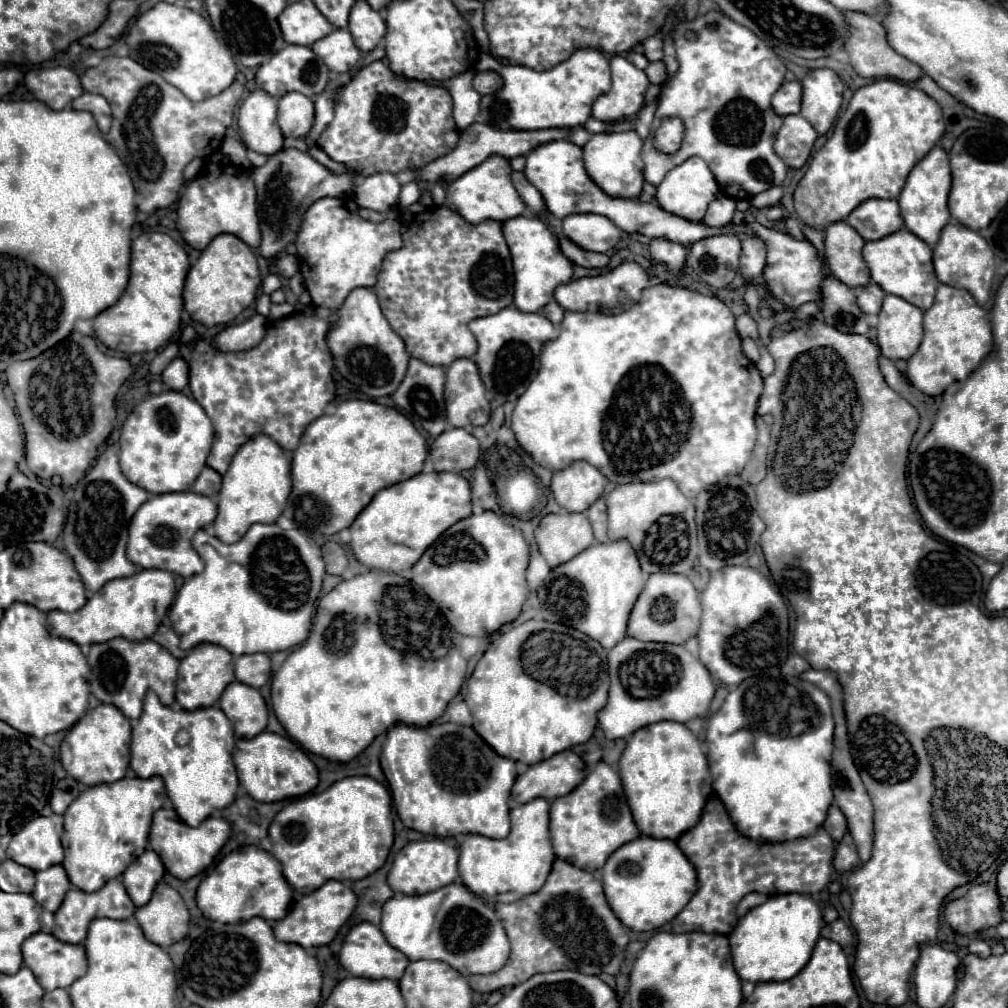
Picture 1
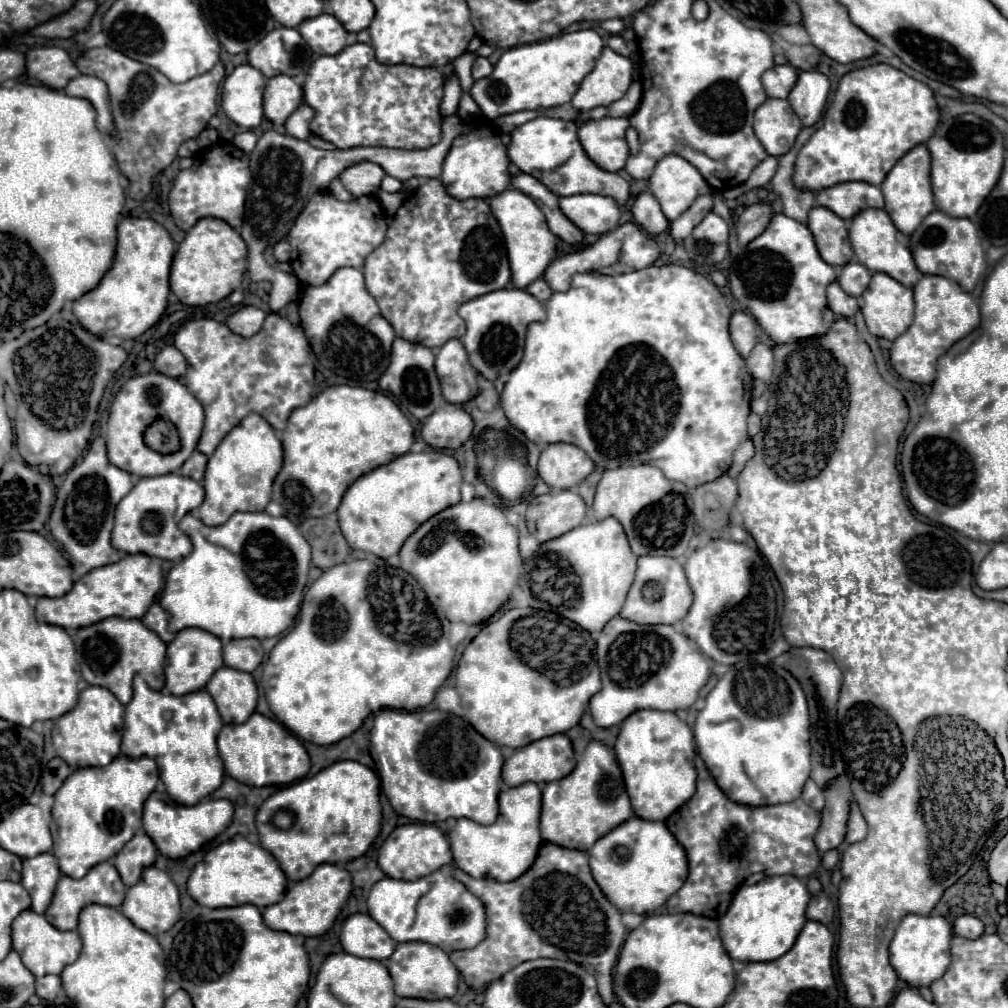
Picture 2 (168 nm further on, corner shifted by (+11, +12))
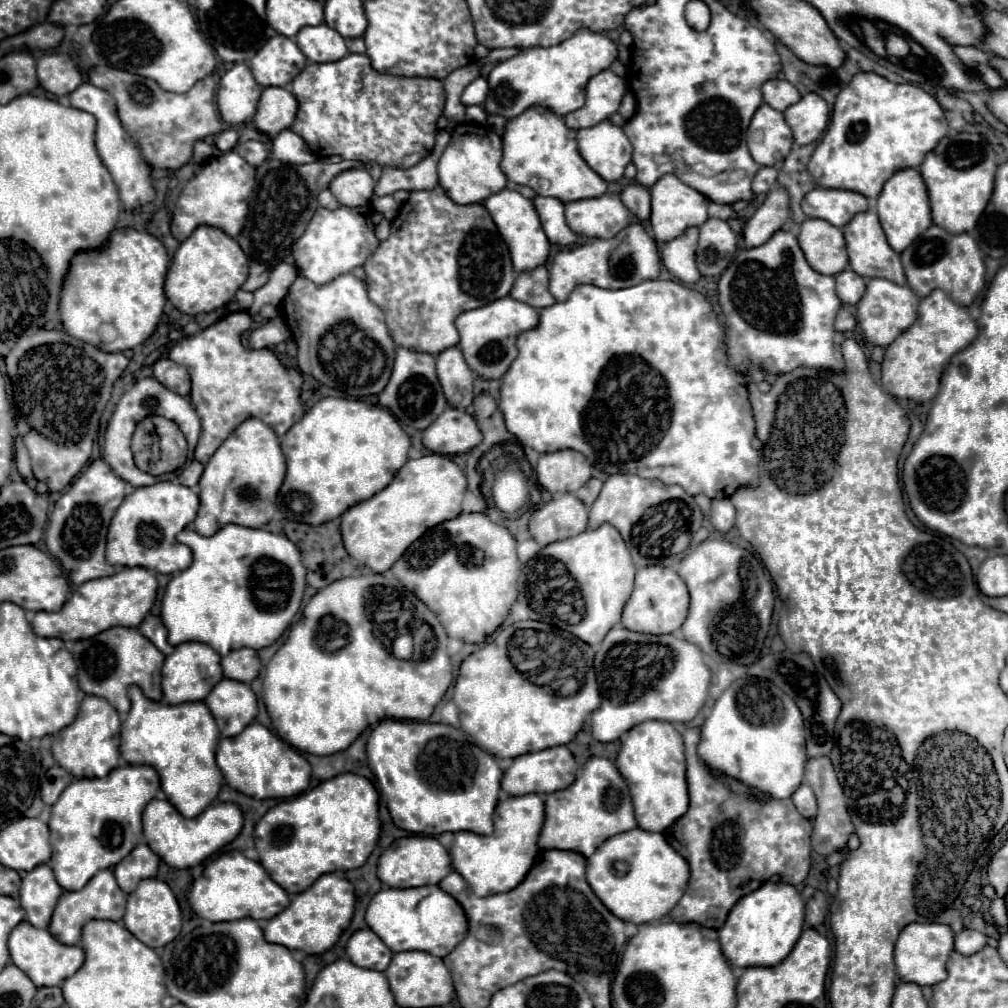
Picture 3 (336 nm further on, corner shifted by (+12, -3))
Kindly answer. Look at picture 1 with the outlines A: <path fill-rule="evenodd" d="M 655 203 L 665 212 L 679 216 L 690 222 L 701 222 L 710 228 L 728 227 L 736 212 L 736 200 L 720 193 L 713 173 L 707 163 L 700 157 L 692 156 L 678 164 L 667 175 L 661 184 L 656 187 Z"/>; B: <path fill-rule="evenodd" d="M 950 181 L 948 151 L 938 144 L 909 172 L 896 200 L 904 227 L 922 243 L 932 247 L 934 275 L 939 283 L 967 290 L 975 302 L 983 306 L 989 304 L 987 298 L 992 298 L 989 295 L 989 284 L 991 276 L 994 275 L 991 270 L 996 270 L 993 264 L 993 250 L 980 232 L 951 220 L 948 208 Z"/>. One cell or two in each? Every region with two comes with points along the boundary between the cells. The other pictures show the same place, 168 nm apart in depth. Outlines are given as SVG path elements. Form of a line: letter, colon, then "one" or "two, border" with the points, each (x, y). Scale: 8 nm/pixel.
A: two, border (720, 193), (705, 209), (701, 221)
B: two, border (950, 219), (942, 227), (933, 247)

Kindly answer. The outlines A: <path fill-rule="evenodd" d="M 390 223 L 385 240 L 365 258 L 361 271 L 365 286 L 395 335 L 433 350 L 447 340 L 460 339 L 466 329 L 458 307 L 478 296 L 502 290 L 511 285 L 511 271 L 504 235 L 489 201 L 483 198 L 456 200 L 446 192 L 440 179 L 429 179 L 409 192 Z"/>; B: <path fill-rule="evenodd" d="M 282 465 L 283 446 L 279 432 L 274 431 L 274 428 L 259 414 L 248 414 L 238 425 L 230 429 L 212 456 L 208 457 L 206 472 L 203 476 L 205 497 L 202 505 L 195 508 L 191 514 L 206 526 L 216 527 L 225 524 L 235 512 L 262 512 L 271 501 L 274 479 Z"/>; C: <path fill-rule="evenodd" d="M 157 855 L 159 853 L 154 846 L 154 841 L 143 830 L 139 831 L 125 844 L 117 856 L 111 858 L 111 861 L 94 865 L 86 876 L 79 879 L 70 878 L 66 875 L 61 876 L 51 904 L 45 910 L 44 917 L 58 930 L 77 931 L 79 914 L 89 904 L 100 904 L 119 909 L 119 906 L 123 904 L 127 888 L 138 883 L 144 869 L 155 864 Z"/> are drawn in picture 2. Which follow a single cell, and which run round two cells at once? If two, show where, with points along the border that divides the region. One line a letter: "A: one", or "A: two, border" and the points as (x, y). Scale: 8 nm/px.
A: one
B: one
C: two, border (111, 861), (121, 881), (127, 887)

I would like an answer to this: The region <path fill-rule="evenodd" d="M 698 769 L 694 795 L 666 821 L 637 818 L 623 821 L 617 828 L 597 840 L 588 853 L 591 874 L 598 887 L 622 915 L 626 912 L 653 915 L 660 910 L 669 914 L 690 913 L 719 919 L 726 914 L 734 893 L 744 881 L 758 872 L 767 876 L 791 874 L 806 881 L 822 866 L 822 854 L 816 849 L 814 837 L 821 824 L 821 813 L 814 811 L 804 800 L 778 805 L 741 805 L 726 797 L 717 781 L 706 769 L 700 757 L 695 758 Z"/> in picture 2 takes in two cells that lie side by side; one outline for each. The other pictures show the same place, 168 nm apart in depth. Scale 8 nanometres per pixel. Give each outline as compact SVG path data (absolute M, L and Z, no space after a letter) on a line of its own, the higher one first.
M696 757L695 759L698 777L694 795L665 821L666 827L670 829L675 840L678 840L684 847L689 875L682 888L679 888L678 892L665 902L664 912L669 914L690 913L719 921L730 907L734 893L752 874L758 872L763 872L767 876L791 874L804 881L814 876L814 873L822 866L822 854L816 849L814 843L814 837L821 824L821 813L810 808L802 797L789 804L759 806L737 804L737 801L730 800L717 786L717 781L706 769L701 758Z
M636 815L597 840L588 857L595 882L622 915L634 912L644 917L660 912L689 875L684 847L675 840L665 821L642 820Z

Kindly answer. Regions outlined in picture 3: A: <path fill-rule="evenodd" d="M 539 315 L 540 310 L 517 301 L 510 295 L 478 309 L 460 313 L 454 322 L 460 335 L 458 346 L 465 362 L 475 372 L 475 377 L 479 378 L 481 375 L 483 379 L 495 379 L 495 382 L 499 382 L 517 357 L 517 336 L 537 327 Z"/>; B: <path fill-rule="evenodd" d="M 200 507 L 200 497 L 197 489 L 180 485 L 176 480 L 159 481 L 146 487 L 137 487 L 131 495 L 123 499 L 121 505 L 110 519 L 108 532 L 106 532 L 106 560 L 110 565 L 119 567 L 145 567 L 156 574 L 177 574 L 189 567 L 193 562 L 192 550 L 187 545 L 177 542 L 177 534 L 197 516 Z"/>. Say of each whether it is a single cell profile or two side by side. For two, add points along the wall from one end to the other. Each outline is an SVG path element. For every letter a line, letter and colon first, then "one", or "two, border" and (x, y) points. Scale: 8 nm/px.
A: one
B: one

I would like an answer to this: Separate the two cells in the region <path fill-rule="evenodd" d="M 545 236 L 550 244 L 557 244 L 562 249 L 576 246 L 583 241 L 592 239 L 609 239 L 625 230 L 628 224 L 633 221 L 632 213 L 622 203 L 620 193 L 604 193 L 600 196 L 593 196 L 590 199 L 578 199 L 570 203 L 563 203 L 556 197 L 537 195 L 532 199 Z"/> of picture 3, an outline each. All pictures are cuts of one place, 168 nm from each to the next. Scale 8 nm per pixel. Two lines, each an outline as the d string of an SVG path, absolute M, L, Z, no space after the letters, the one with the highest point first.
M608 192L567 203L565 218L567 225L583 241L612 238L633 221L620 193Z
M537 195L532 199L545 236L550 241L550 244L557 244L562 249L576 246L580 243L578 234L575 234L565 218L565 205L563 201L556 197L547 197Z

